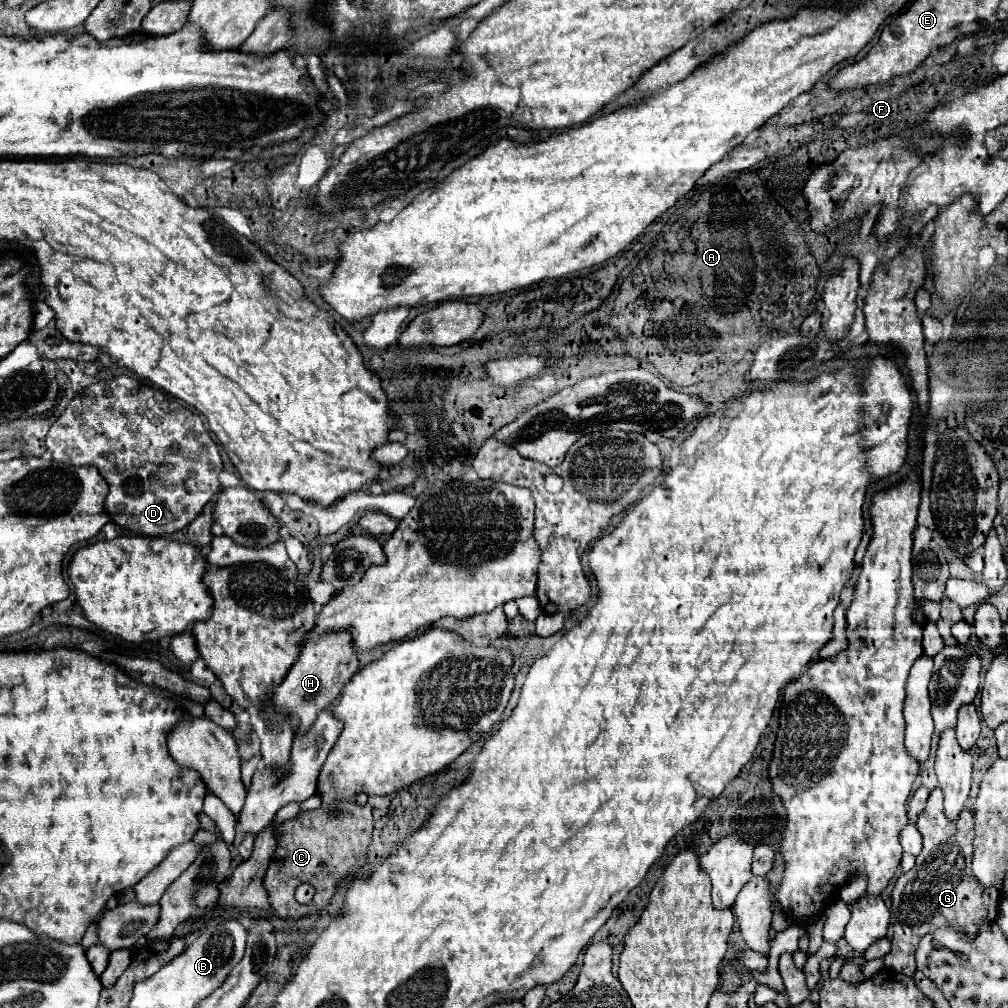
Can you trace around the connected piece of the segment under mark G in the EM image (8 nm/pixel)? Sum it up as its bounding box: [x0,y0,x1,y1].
[885,790,999,976]

